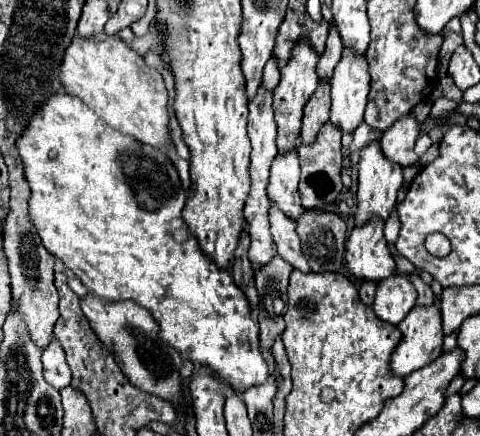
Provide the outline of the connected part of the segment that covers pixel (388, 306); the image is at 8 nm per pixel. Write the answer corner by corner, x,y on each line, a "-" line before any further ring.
393,274
387,280
377,282
373,310
381,320
389,324
399,324
407,316
407,312
415,306
415,302
417,290
405,276

